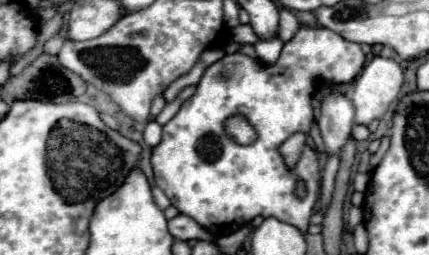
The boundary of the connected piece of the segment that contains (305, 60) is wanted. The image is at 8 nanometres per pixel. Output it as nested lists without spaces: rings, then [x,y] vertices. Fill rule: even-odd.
[[[300,26],[298,32],[288,42],[284,42],[280,58],[274,64],[262,64],[260,60],[246,56],[246,66],[238,66],[230,78],[222,78],[222,68],[226,62],[232,60],[222,58],[210,64],[196,84],[196,92],[186,102],[182,102],[178,114],[162,126],[162,140],[156,148],[152,148],[150,158],[156,186],[164,188],[164,194],[170,198],[172,206],[176,206],[182,214],[192,216],[204,228],[214,228],[214,232],[218,234],[224,234],[228,230],[232,232],[246,222],[252,222],[254,216],[274,216],[306,232],[320,190],[318,158],[314,152],[304,152],[298,166],[294,170],[288,170],[282,162],[278,146],[294,132],[310,132],[314,124],[312,96],[318,88],[318,82],[326,82],[328,86],[348,84],[360,74],[366,62],[362,46],[322,26]],[[232,116],[244,116],[254,126],[258,138],[252,144],[242,146],[226,134],[224,122]],[[298,182],[304,184],[304,196],[296,194]]]

